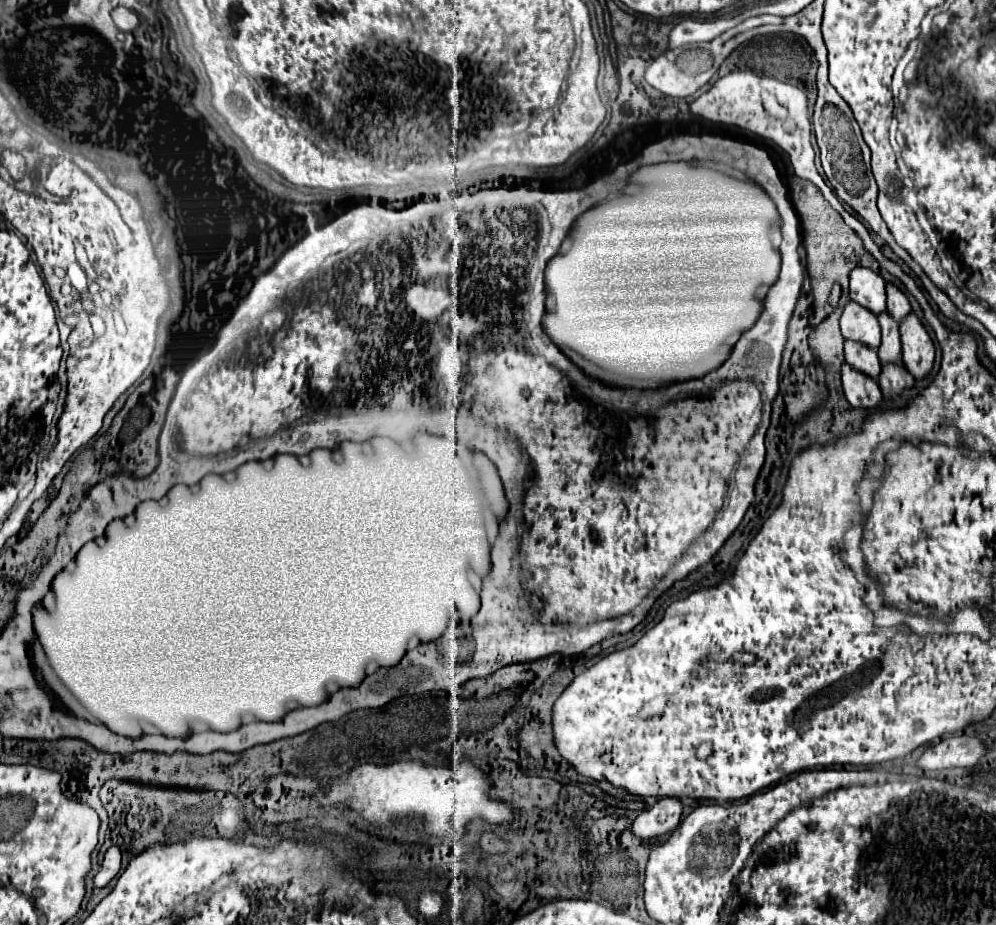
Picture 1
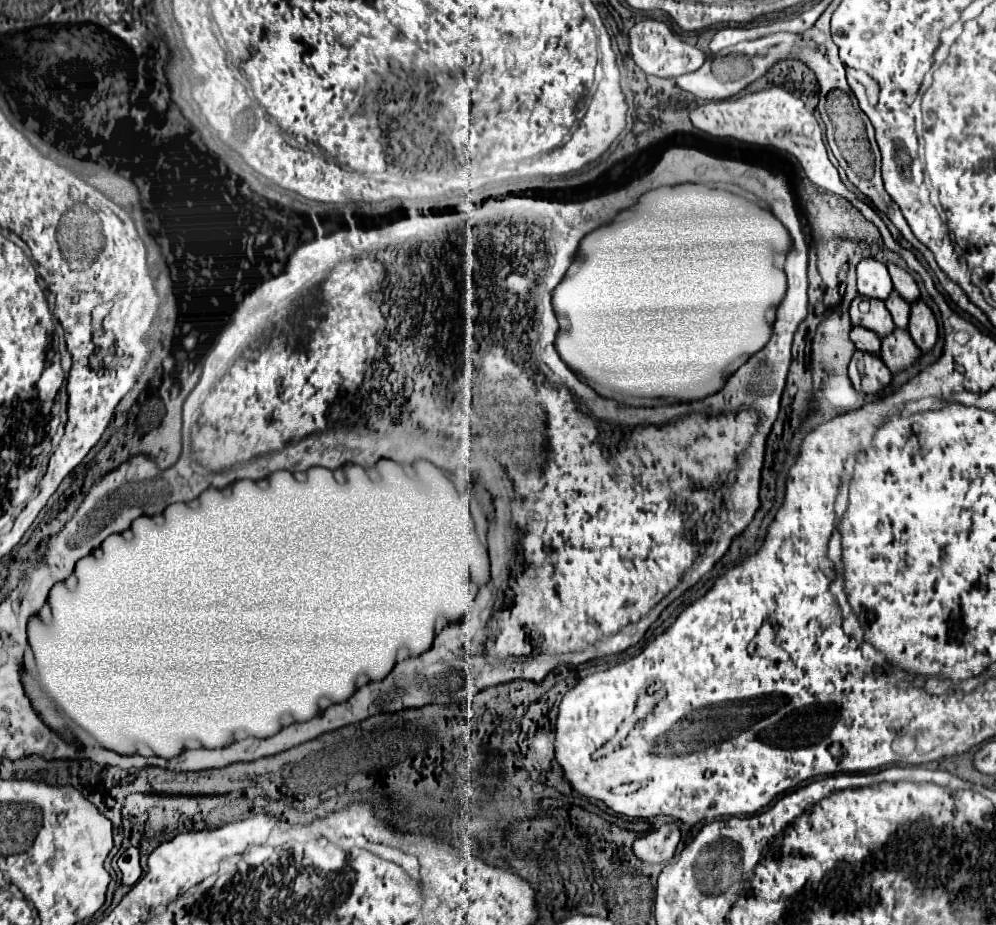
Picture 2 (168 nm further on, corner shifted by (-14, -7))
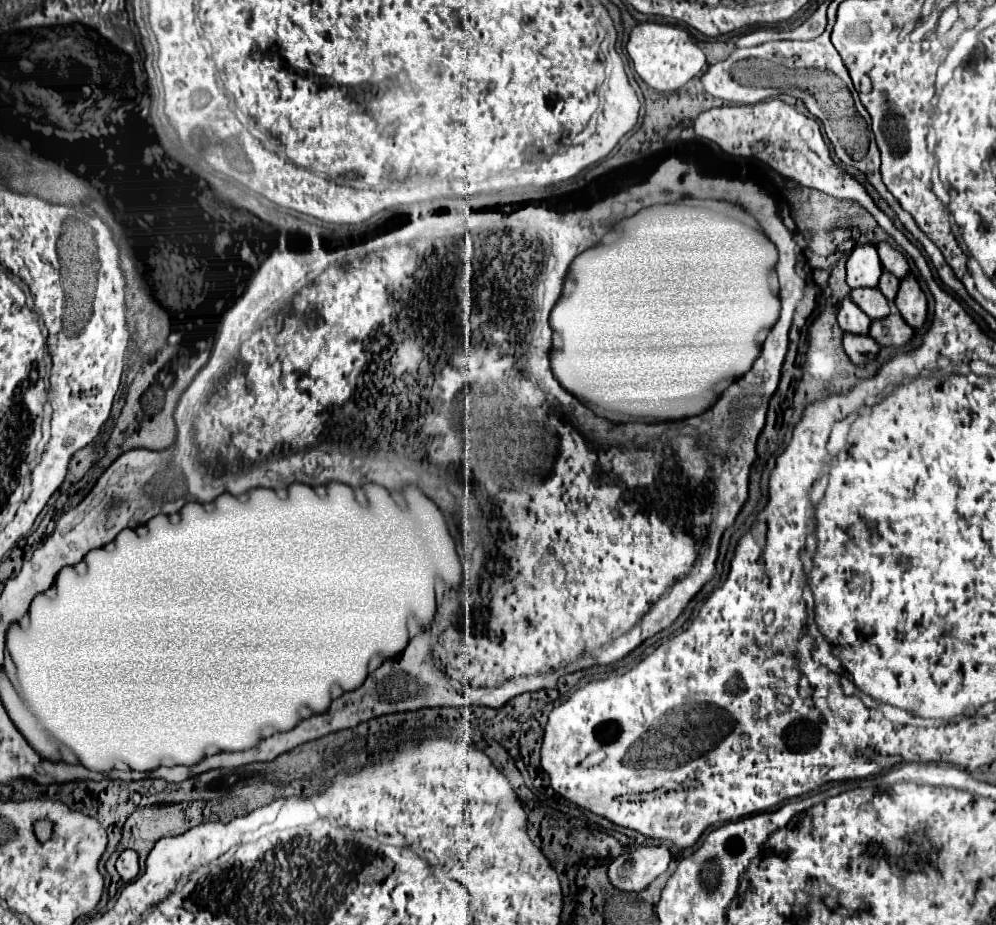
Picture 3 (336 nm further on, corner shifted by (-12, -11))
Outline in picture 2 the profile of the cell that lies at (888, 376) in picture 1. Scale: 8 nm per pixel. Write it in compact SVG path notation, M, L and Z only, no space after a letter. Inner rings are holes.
M895 330L881 342L883 342L881 360L891 370L891 374L899 374L901 370L907 370L921 356L921 350L915 346L909 332L905 332L905 330Z

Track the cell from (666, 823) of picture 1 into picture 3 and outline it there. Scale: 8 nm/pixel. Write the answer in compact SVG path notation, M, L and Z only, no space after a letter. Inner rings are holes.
M639 846L609 864L609 882L623 892L641 892L667 870L669 862L671 854L665 846Z

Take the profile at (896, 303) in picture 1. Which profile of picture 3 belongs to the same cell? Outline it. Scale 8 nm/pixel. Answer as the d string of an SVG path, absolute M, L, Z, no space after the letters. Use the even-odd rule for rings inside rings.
M879 242L875 248L877 248L877 252L879 252L881 264L883 264L891 274L895 274L899 280L909 272L909 264L907 264L905 256L903 256L899 250L895 250L893 246L889 246L887 242Z

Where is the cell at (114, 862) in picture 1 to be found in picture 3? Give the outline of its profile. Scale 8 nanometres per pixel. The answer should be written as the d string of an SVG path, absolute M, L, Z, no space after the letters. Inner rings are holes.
M123 850L121 856L117 858L117 872L125 882L135 880L135 876L139 874L139 860L137 860L137 852L133 850Z

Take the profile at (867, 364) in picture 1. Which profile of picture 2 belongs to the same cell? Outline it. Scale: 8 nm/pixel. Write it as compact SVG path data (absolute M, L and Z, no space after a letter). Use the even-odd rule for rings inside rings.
M853 328L851 330L851 340L857 346L857 350L869 352L873 356L879 356L879 352L881 352L881 338L877 334L871 334L871 330Z

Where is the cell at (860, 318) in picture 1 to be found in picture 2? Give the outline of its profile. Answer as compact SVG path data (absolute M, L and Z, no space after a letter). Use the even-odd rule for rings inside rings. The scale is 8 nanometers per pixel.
M861 294L851 302L849 314L851 314L851 324L853 326L867 328L867 330L875 332L879 338L885 338L887 334L891 334L895 330L893 320L891 320L891 314L889 314L889 310L885 308L883 302L875 300L875 298L869 300L869 310L867 312L861 312L859 310L859 304L861 302L863 302L863 296Z

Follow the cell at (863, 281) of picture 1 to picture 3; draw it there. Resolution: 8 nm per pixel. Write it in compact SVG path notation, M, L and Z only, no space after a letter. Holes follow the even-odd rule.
M871 244L855 246L847 258L847 284L851 288L873 288L879 282L881 260Z

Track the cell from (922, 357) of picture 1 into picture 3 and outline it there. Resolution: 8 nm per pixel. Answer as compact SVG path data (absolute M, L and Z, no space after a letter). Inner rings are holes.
M911 272L905 278L901 278L895 306L901 312L901 316L905 318L905 322L909 322L911 328L919 328L927 318L925 294Z

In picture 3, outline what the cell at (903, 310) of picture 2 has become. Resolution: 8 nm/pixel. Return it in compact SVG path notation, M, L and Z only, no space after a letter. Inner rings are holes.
M883 268L883 274L881 274L881 278L879 278L879 290L887 296L887 300L893 304L893 298L895 298L895 294L897 294L897 290L899 290L899 278L897 276L893 276L891 272L887 272L885 268Z

